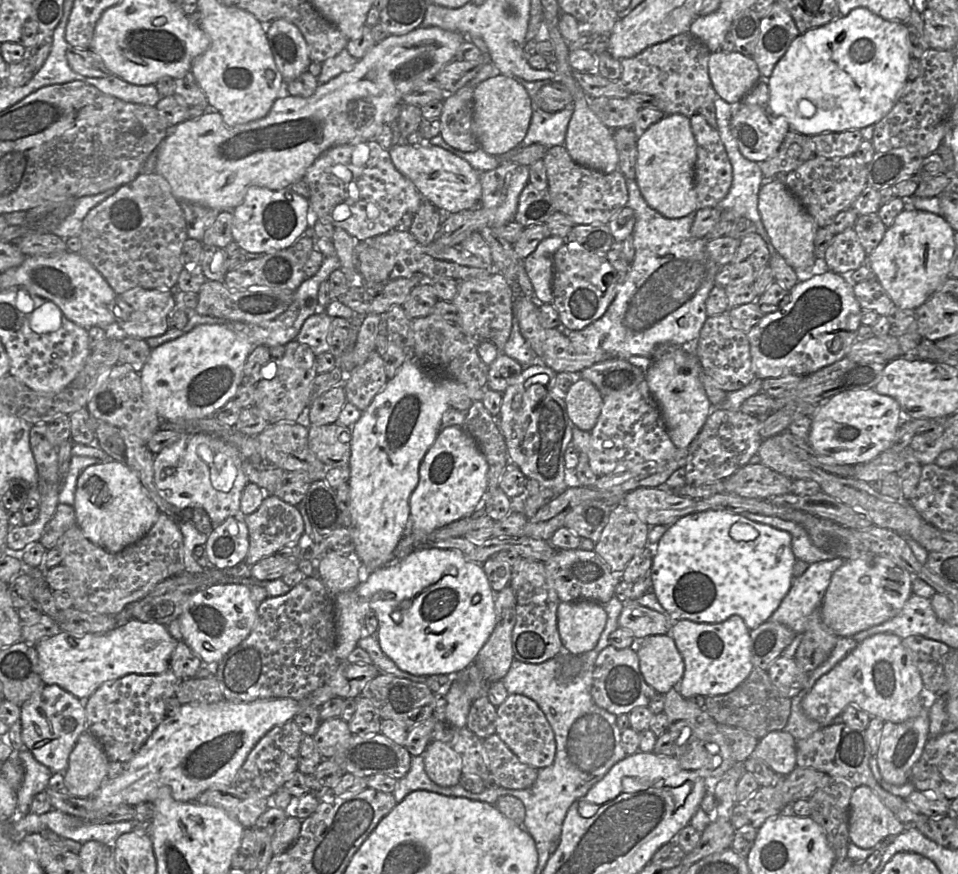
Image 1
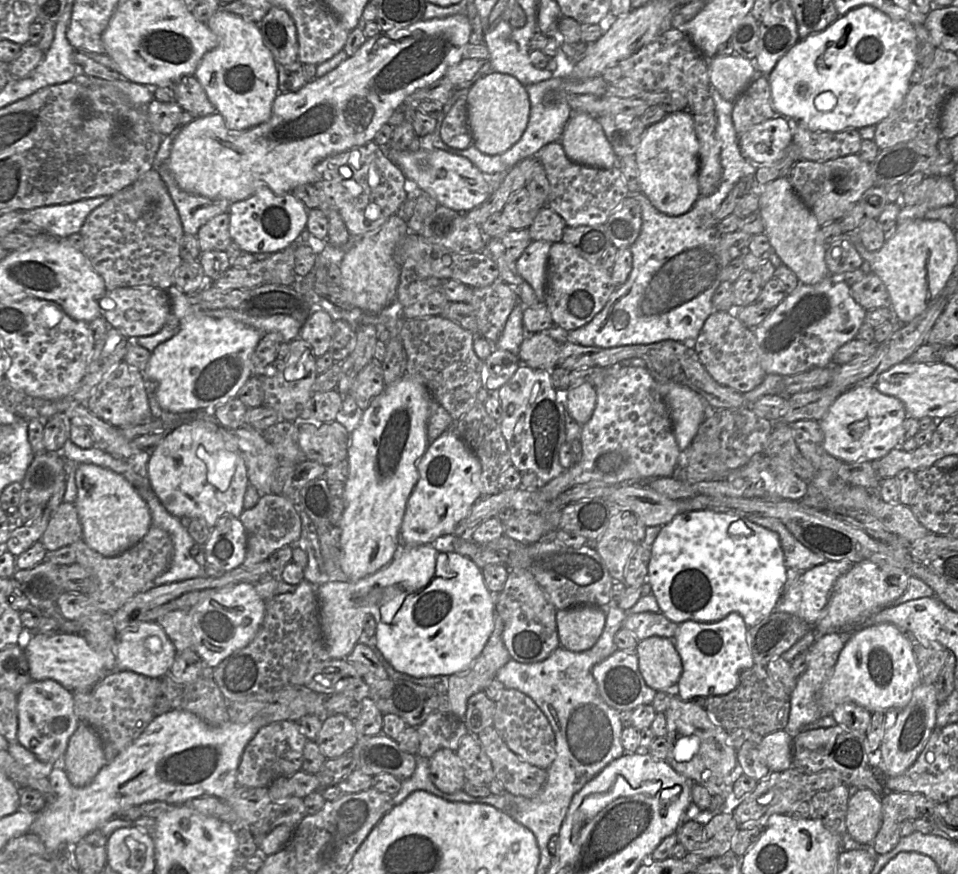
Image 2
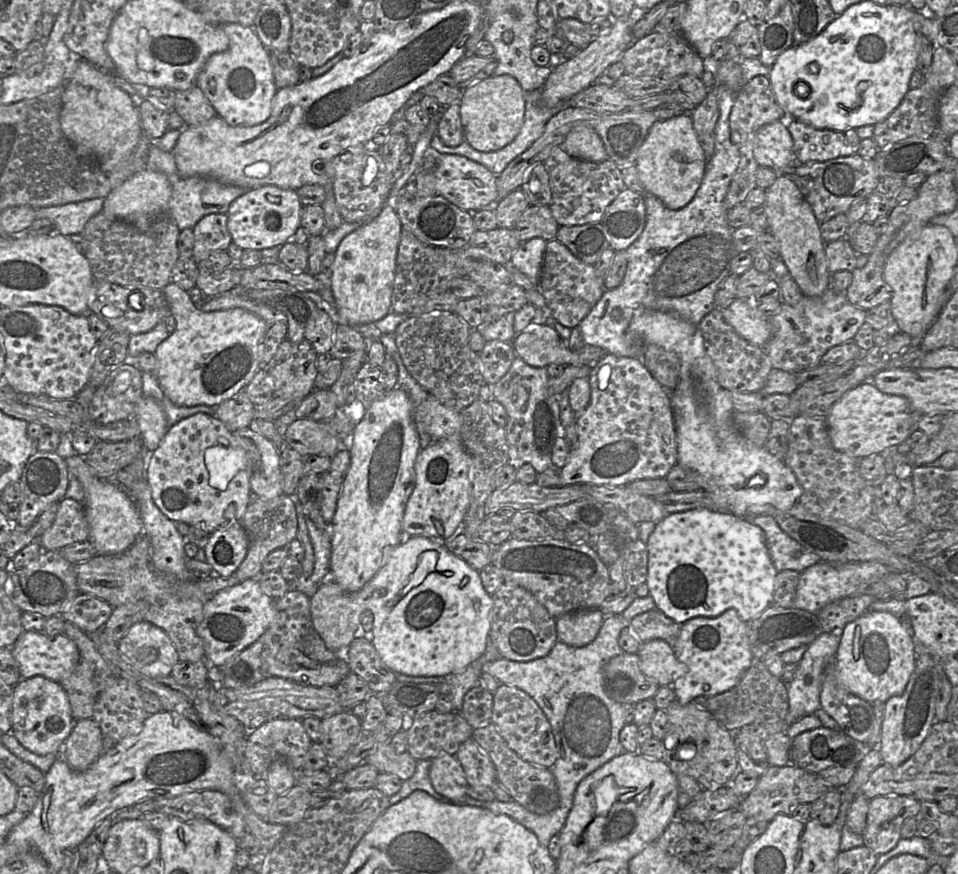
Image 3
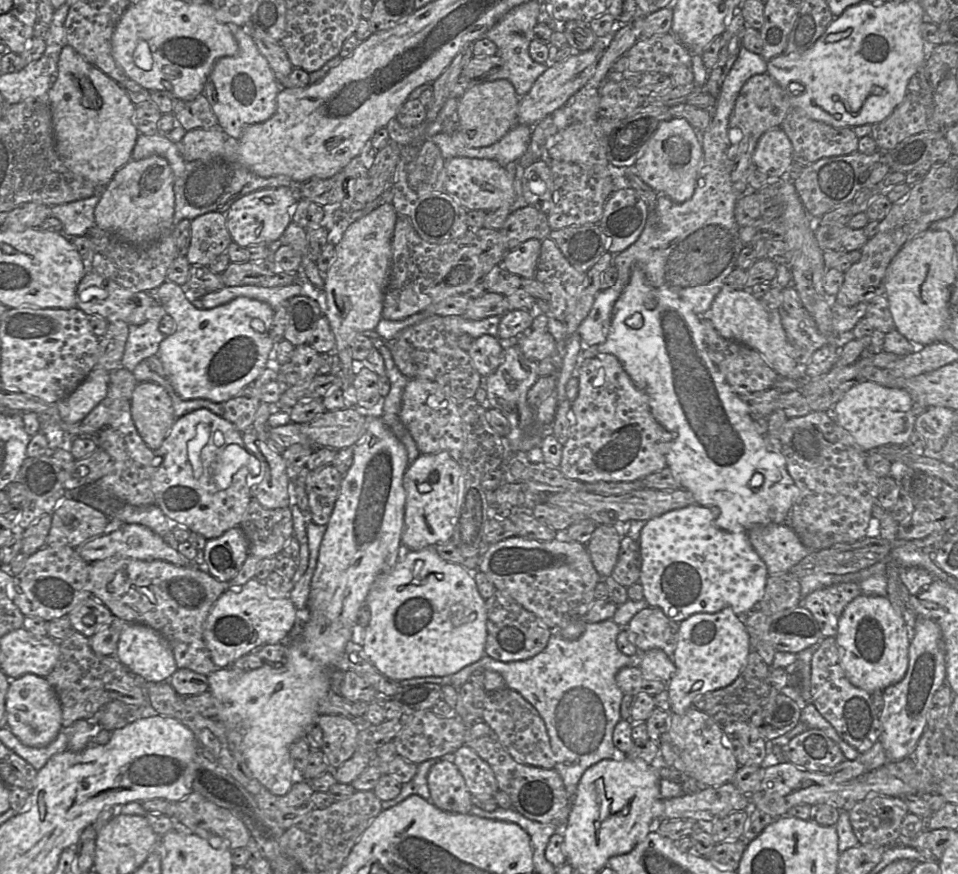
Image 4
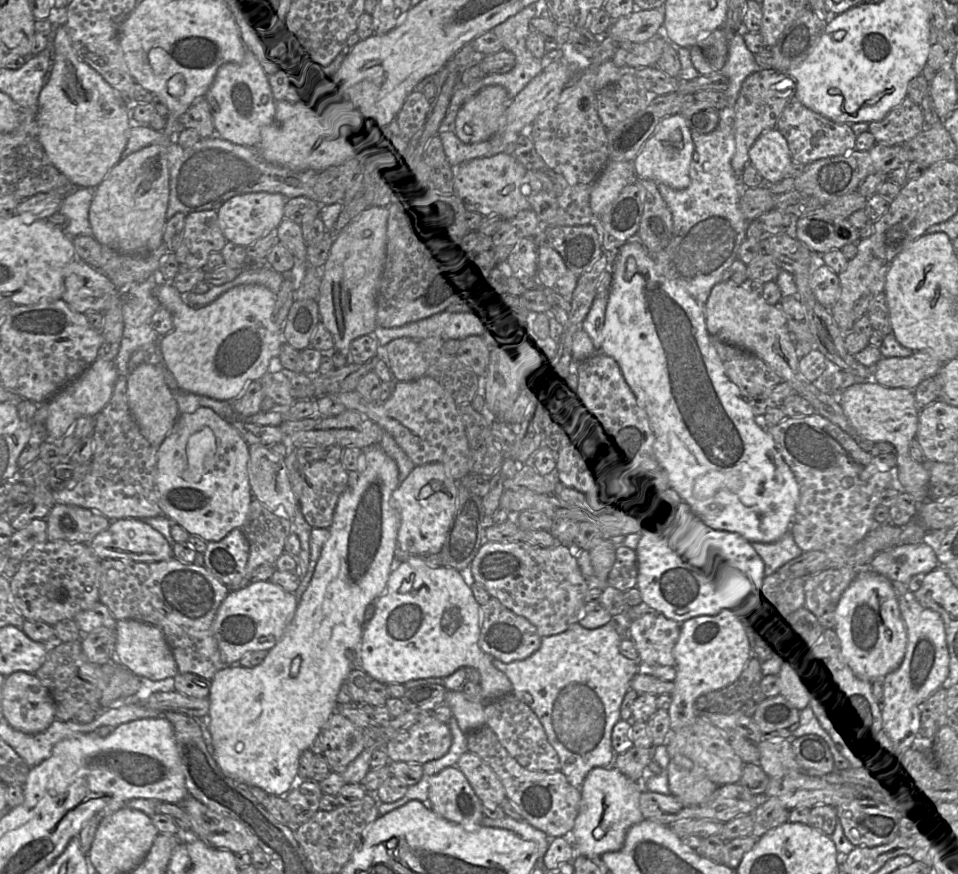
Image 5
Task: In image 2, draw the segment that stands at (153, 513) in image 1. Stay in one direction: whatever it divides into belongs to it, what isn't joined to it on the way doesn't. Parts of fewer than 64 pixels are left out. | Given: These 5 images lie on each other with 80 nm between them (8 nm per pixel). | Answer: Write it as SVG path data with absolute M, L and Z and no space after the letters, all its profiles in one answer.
M81 463L76 470L76 510L83 540L106 557L117 556L137 544L149 531L150 510L137 490L122 475L94 464Z

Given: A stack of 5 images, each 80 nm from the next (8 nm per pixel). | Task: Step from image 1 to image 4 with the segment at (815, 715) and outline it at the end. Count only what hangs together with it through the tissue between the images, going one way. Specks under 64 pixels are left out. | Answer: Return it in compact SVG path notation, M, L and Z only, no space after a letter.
M860 595L844 609L836 636L841 665L848 680L869 694L900 682L909 665L909 631L883 596Z

